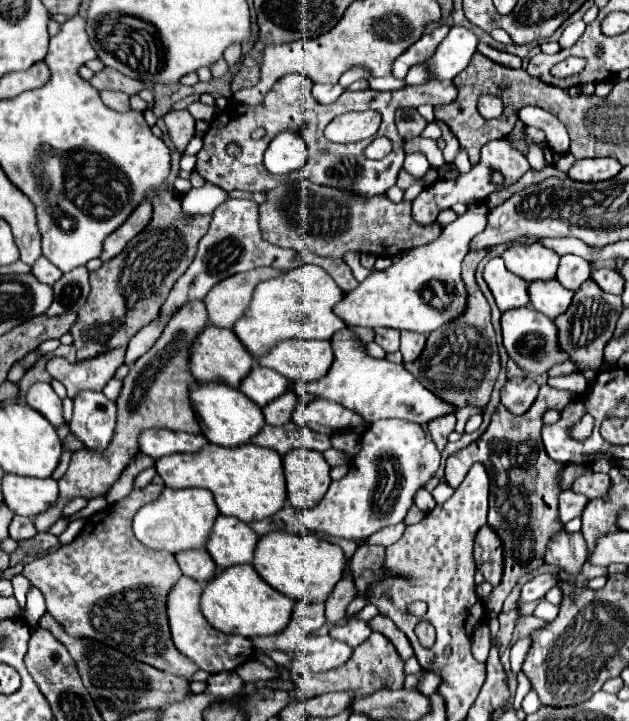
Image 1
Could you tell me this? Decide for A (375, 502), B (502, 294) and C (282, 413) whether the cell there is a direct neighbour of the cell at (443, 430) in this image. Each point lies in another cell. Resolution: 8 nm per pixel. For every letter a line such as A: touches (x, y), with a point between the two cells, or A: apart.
A: touches (432, 439)
B: apart
C: apart

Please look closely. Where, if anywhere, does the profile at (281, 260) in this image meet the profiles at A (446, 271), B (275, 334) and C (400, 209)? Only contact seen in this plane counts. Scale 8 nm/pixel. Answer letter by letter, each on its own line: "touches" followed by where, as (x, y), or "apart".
A: touches (352, 289)
B: touches (323, 269)
C: touches (289, 248)

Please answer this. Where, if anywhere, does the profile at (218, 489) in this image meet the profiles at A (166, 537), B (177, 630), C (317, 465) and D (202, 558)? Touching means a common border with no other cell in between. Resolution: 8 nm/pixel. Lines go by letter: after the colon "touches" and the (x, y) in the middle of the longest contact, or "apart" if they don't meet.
A: touches (197, 487)
B: apart
C: touches (284, 477)
D: apart

